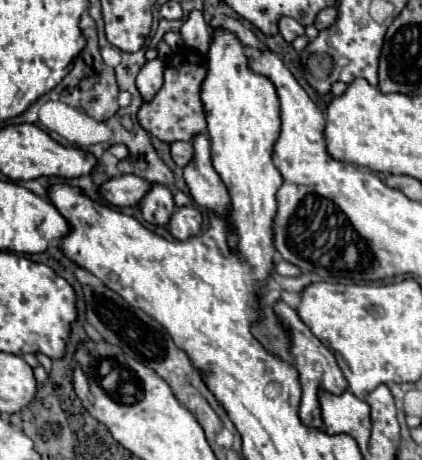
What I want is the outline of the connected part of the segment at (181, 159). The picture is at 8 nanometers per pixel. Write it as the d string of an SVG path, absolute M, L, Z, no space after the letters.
M189 141L171 143L171 157L179 167L187 165L187 161L191 161L191 143Z

